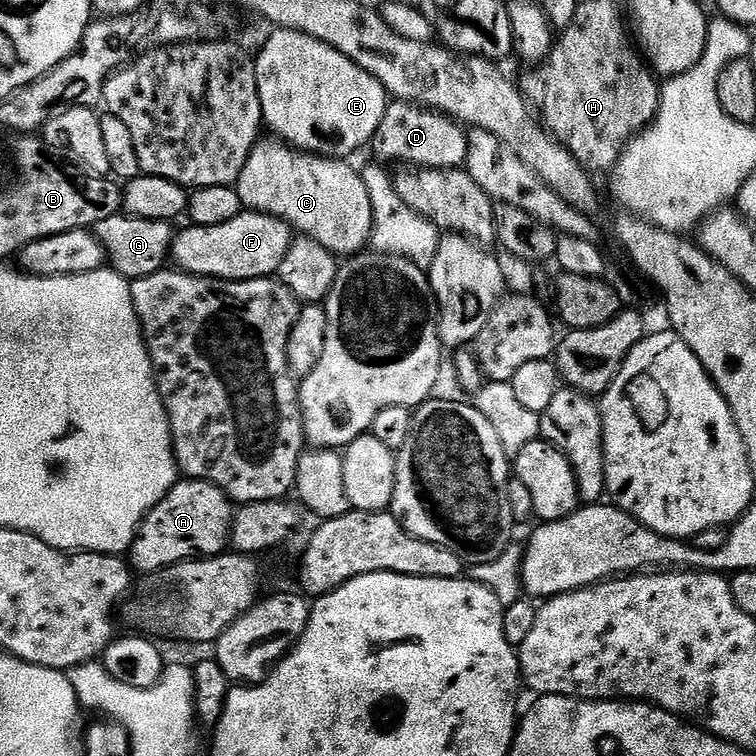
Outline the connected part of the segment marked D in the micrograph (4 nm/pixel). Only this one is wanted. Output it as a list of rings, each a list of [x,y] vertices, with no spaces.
[[[393,99],[386,114],[372,137],[371,151],[376,151],[380,160],[389,160],[396,166],[419,166],[420,168],[458,168],[463,169],[468,163],[468,132],[465,125],[455,121],[443,112],[433,112],[419,104],[409,104],[406,100]]]

